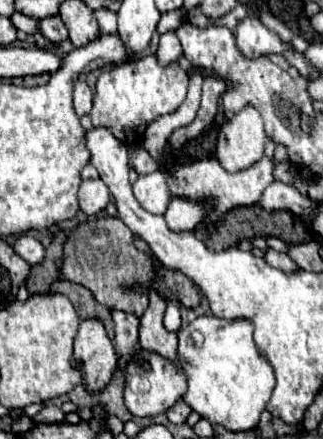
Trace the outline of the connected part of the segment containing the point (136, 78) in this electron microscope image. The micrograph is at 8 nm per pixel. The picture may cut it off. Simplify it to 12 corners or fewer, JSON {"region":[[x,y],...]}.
{"region":[[145,56],[97,80],[91,120],[123,144],[173,114],[179,62]]}

